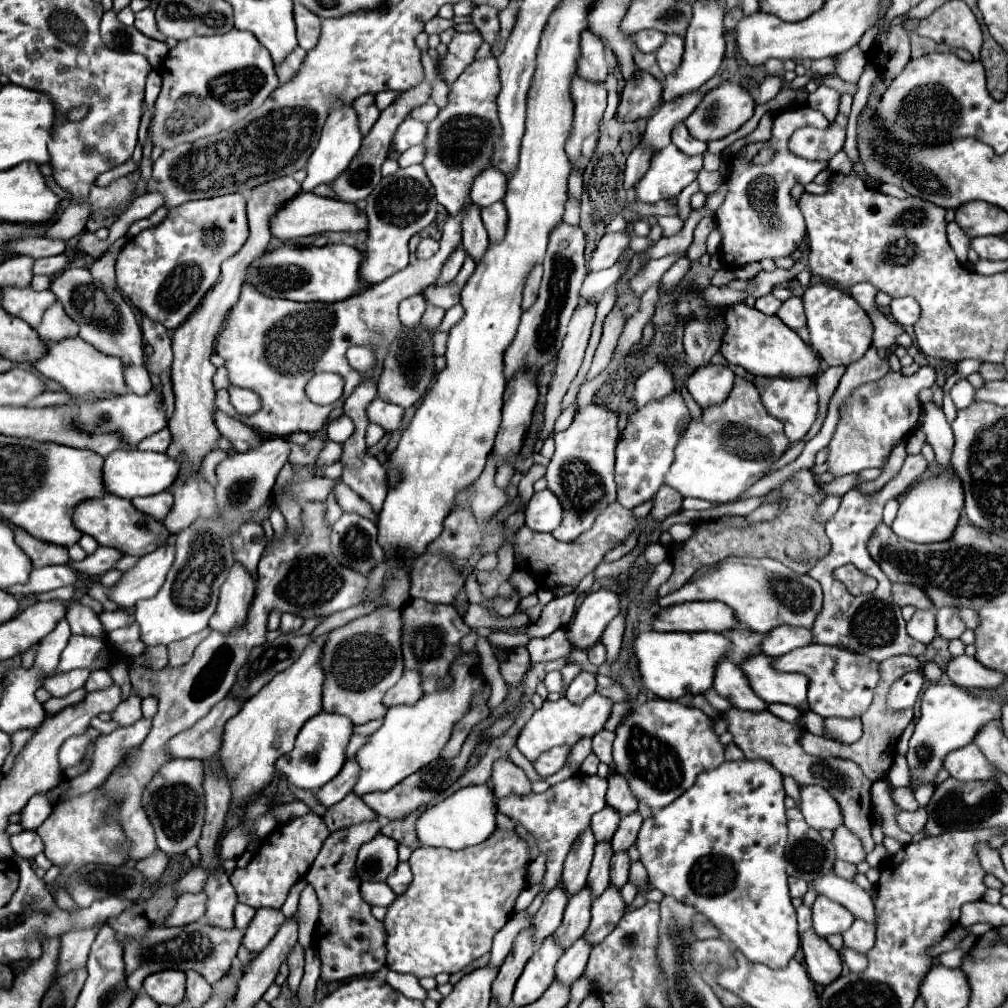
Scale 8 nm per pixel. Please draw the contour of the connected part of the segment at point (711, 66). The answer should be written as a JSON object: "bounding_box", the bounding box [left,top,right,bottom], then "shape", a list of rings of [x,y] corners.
{"bounding_box":[662,2,724,104],"shape":[[[694,2],[692,6],[692,22],[688,26],[688,32],[684,36],[684,56],[682,56],[682,64],[666,76],[666,84],[662,90],[662,104],[690,94],[694,90],[698,90],[706,80],[710,80],[722,62],[724,56],[724,8],[718,6],[718,2],[710,2],[710,4],[702,4],[702,2]]]}

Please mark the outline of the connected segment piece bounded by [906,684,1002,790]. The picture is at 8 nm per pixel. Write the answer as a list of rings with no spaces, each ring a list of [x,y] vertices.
[[[932,684],[922,696],[922,716],[916,724],[916,730],[908,744],[908,766],[910,766],[910,788],[916,788],[916,782],[930,782],[944,762],[944,756],[956,748],[970,744],[982,728],[982,724],[1000,718],[1002,704],[996,704],[984,696],[972,696],[958,688],[956,684]]]

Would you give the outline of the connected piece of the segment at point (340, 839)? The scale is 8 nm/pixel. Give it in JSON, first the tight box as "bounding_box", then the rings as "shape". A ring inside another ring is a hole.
{"bounding_box":[306,820,386,982],"shape":[[[376,820],[332,832],[306,874],[306,880],[314,886],[322,906],[314,942],[322,960],[320,978],[326,982],[376,974],[386,964],[386,930],[384,924],[372,916],[370,906],[362,900],[360,878],[356,874],[356,856],[360,846],[370,842],[380,828],[382,824]]]}

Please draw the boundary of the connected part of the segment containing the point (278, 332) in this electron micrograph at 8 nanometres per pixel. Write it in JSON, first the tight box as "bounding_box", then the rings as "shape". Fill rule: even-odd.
{"bounding_box":[214,212,464,436],"shape":[[[460,212],[460,216],[448,216],[448,220],[444,224],[442,240],[440,240],[440,250],[430,260],[418,260],[416,264],[410,264],[408,268],[404,268],[402,272],[390,276],[388,280],[384,280],[380,284],[374,284],[368,290],[364,290],[362,294],[352,296],[352,298],[342,300],[342,302],[334,302],[334,304],[302,304],[302,302],[292,302],[292,300],[284,300],[284,298],[264,296],[252,284],[244,284],[238,304],[230,310],[230,316],[226,316],[226,324],[222,326],[222,336],[218,336],[216,352],[218,352],[218,356],[222,356],[226,360],[228,380],[230,380],[232,386],[248,388],[248,390],[252,390],[252,392],[256,392],[260,396],[260,410],[256,410],[250,416],[238,414],[234,410],[234,406],[230,404],[228,390],[218,390],[216,392],[216,402],[214,402],[216,408],[220,408],[222,412],[234,416],[242,424],[258,430],[264,436],[288,436],[292,432],[308,432],[308,434],[312,434],[312,432],[322,430],[328,414],[334,408],[344,406],[346,398],[354,392],[354,388],[358,384],[362,384],[364,380],[378,382],[378,378],[382,374],[384,358],[390,352],[392,342],[398,338],[398,334],[402,330],[402,324],[398,320],[398,304],[404,298],[414,296],[420,288],[432,286],[436,282],[438,272],[440,272],[446,256],[450,256],[450,252],[462,240],[462,216],[464,216],[464,212]],[[350,346],[372,346],[374,348],[376,362],[374,362],[374,368],[368,374],[360,374],[360,372],[350,368],[350,364],[348,364],[348,360],[344,356]],[[314,372],[336,372],[336,374],[340,374],[344,378],[344,382],[346,382],[342,398],[336,400],[330,406],[318,406],[318,404],[312,404],[312,402],[306,404],[308,396],[304,394],[304,386],[310,382]]]}

